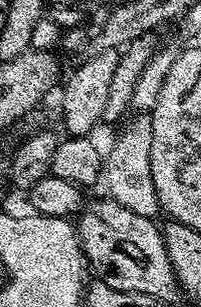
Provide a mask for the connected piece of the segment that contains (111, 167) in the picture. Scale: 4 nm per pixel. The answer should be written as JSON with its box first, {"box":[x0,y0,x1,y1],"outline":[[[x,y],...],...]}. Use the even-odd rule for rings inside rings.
{"box":[105,113,161,218],"outline":[[[146,113],[134,115],[132,122],[122,123],[123,131],[115,138],[111,151],[105,154],[106,193],[121,208],[129,208],[129,212],[137,212],[137,216],[155,218],[161,207],[157,198],[157,189],[153,186],[153,173],[150,168],[150,148],[153,143],[153,124]]]}

